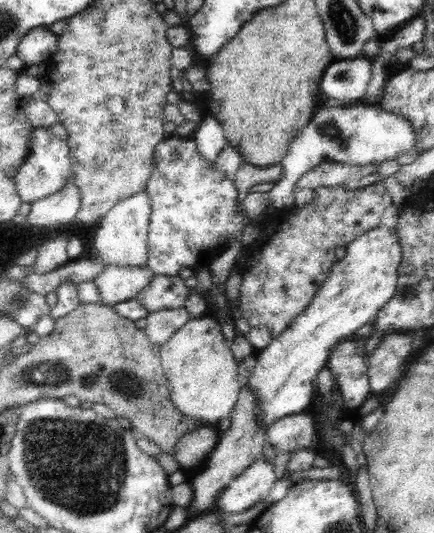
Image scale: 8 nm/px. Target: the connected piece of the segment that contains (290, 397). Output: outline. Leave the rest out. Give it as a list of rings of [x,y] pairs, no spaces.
[[[392,204],[384,211],[382,222],[376,225],[376,228],[366,231],[348,244],[346,255],[332,264],[326,280],[314,294],[308,308],[300,316],[296,316],[292,324],[278,338],[272,339],[266,348],[255,353],[256,364],[248,380],[248,387],[256,393],[264,429],[267,430],[273,422],[281,418],[304,412],[314,402],[317,396],[316,374],[324,368],[330,351],[343,338],[350,338],[358,328],[372,321],[372,318],[384,308],[384,304],[394,296],[397,288],[398,266],[403,252],[402,244],[396,235],[396,224],[401,212],[399,206]]]

